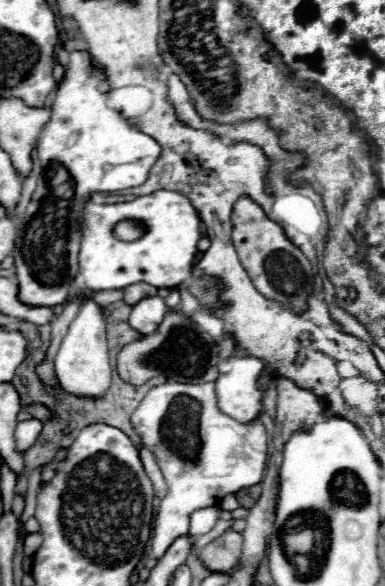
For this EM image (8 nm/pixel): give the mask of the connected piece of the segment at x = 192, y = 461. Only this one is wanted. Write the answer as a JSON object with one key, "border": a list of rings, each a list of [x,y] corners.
{"border":[[[164,383],[150,389],[132,415],[132,427],[140,435],[142,445],[154,453],[160,471],[164,475],[164,481],[168,485],[168,495],[160,501],[160,509],[154,523],[152,555],[156,559],[164,555],[164,551],[170,547],[170,543],[176,537],[188,533],[188,521],[194,511],[218,505],[222,501],[222,493],[226,497],[230,493],[236,493],[240,489],[252,487],[262,481],[266,467],[266,451],[268,451],[266,429],[258,419],[254,419],[254,423],[238,423],[236,419],[230,419],[228,415],[218,411],[214,383],[202,383],[202,385]]]}

